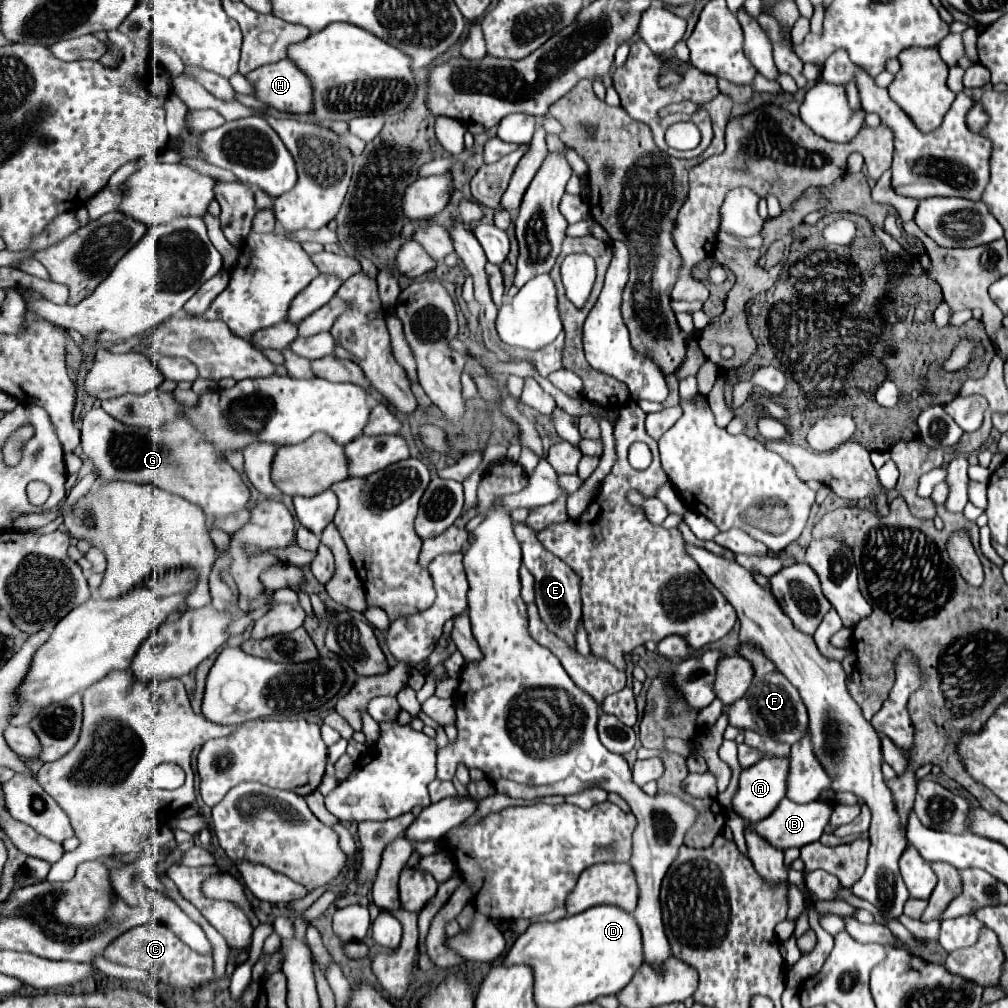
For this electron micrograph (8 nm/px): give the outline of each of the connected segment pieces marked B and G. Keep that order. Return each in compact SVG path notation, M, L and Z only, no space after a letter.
M783 798L779 802L779 806L775 808L775 812L771 816L767 816L767 820L759 820L759 822L749 822L747 828L751 828L753 832L757 832L761 838L765 838L771 846L775 846L777 850L787 850L787 848L801 848L805 844L817 842L829 822L829 816L833 812L833 806L827 802L811 802L811 804L795 804L787 798Z
M91 408L81 420L81 448L85 456L93 460L95 470L99 472L99 482L127 480L155 484L161 490L199 504L207 514L209 528L211 516L237 512L249 502L249 488L241 476L215 456L211 444L207 444L185 418L173 420L161 432L151 432L145 428L127 428L113 416L107 416L103 408Z

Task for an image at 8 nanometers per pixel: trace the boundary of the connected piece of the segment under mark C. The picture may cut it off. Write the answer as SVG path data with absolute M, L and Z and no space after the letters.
M155 920L135 926L119 938L115 938L115 942L103 950L103 956L115 964L149 970L163 984L169 984L173 988L197 988L205 982L211 982L213 978L213 958L199 956L197 952L187 948L187 944L183 944L179 938L175 938L175 934L169 928Z

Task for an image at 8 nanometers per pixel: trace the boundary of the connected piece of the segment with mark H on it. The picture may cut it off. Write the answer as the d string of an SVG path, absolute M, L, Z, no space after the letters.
M291 60L267 64L245 78L253 86L253 96L265 106L289 114L311 112L311 84Z

